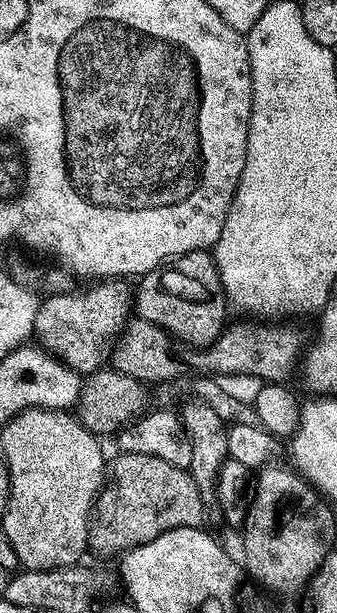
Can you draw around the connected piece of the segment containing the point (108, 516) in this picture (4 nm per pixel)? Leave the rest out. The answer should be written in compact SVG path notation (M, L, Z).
M122 454L116 457L115 467L110 467L109 481L104 485L100 495L95 500L89 546L99 554L122 555L124 550L138 546L140 542L148 542L173 528L193 528L204 525L203 517L207 510L203 507L203 494L190 469L182 470L165 460L157 460L155 456L141 456L140 454Z

